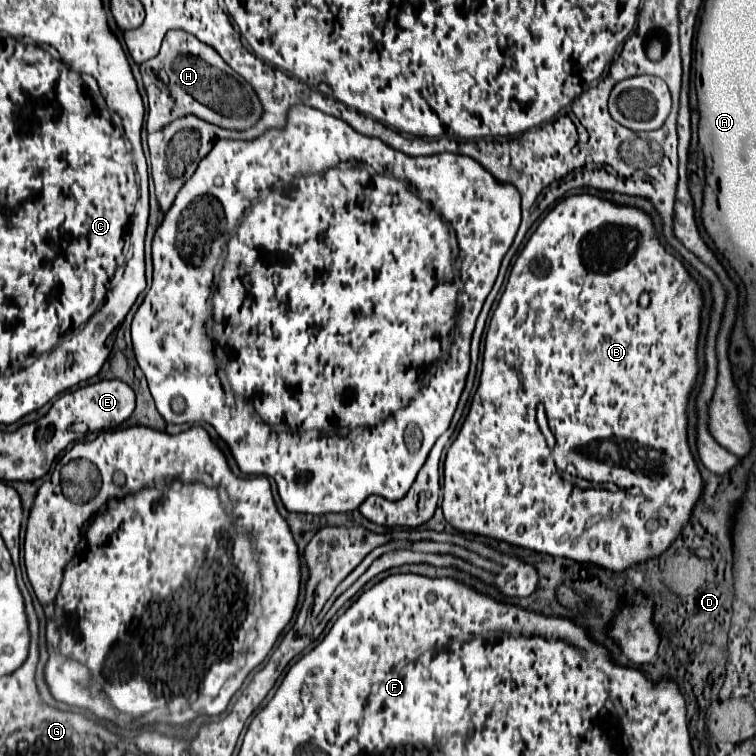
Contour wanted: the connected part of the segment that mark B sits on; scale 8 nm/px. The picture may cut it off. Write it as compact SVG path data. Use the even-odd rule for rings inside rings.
M588 192L568 196L560 204L556 204L548 212L548 216L540 222L540 226L534 230L534 234L526 242L524 250L516 258L504 294L498 302L498 308L492 316L492 320L490 320L490 334L486 338L484 362L482 362L479 386L474 394L474 400L472 400L472 408L462 424L458 438L448 448L446 462L444 462L444 494L442 494L444 518L456 530L462 530L462 532L476 532L476 534L490 536L496 540L506 540L510 544L524 546L524 548L544 552L550 556L570 558L570 560L576 560L582 564L594 564L594 566L606 568L610 572L624 572L624 570L636 568L638 564L646 564L652 558L660 558L676 542L676 538L682 534L682 528L686 528L686 524L690 522L690 508L694 508L694 500L698 500L698 496L702 496L702 474L698 470L698 464L694 460L692 450L688 448L688 414L686 414L688 396L696 386L696 376L699 373L697 347L700 324L702 324L702 320L700 320L702 308L704 308L704 294L702 294L700 284L688 274L686 266L676 256L672 256L670 252L664 250L664 246L660 244L660 240L656 236L652 216L646 214L642 208L614 204L606 198L598 198L598 196L592 196ZM642 292L650 292L650 306L648 308L643 308L638 303ZM518 374L522 374L526 378L524 380L526 388L522 392L520 392ZM536 404L546 406L548 426L556 438L556 446L552 446L552 448L546 444L546 440L536 424ZM594 460L598 460L598 462L606 460L608 468L604 462L604 466L600 464L600 470L598 470L598 464L594 466ZM578 468L580 470L596 468L596 474L592 476L590 482L578 482L578 484L574 482L572 484L570 472L578 470ZM612 514L618 514L618 518L610 520Z

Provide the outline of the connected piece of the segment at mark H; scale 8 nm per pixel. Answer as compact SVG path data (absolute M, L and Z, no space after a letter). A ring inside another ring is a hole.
M170 30L164 38L160 54L152 60L142 62L140 72L146 94L148 94L148 120L146 120L148 134L158 132L166 124L170 124L182 116L188 116L188 114L200 116L202 120L206 120L210 124L218 124L220 128L226 128L226 130L248 130L262 118L262 104L254 96L254 88L250 88L250 84L246 84L246 80L242 80L242 76L238 76L218 56L218 52L214 48L210 48L208 44L202 44L196 36L192 36L184 30Z

